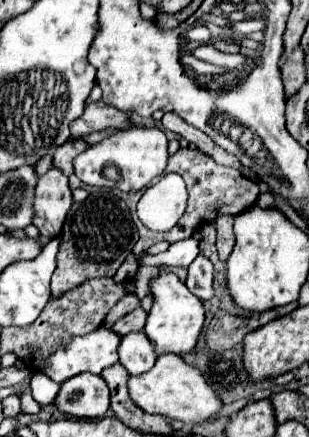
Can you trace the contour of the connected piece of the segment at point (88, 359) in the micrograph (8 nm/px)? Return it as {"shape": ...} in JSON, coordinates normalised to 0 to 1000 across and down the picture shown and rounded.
{"shape":[[[317,751],[291,764],[246,769],[207,801],[168,810],[136,851],[188,879],[259,851],[324,856],[330,842],[382,828],[375,801],[388,778],[395,769],[356,751]]]}

